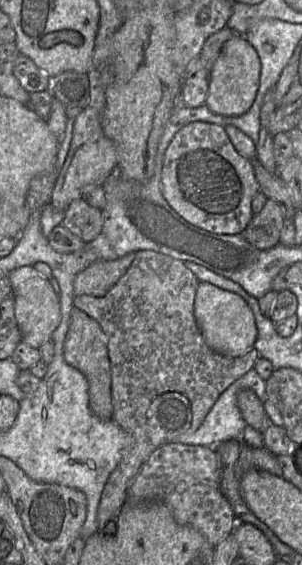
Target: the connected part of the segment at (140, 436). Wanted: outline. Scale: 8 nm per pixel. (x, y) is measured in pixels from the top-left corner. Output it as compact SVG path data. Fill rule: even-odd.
M140 250L135 253L135 258L125 274L104 296L95 297L90 295L79 295L74 297L74 306L86 313L89 317L96 320L106 338L108 356L111 366L111 401L113 406L112 419L128 435L128 447L124 451L120 462L108 477L108 480L106 481L101 494L97 512L97 529L99 532L103 532L106 524L113 519L114 523L116 524L116 519L120 513L120 509L127 500L127 488L130 482L139 472L143 463L148 459L149 455L157 447L165 443L174 442L175 437L196 431L204 421L206 415L209 413L219 395L224 392L233 382L254 368L257 359L260 357L258 351L254 347L249 349L241 356L227 357L213 351L206 344L194 316L194 302L199 283L200 282L197 277L186 268L184 262L155 251Z

